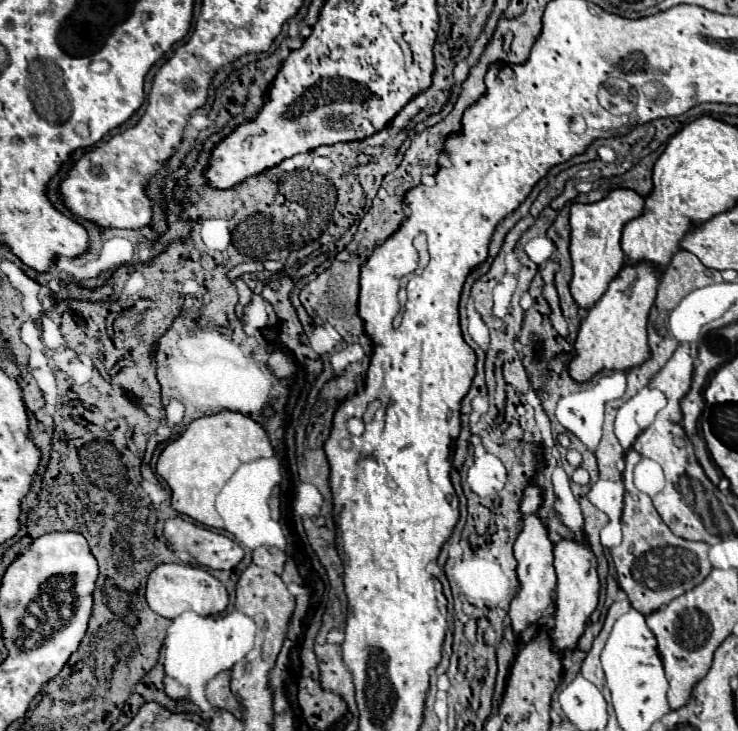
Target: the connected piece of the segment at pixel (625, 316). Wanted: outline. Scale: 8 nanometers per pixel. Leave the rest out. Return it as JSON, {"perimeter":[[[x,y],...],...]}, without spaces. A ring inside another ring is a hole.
{"perimeter":[[[640,263],[636,267],[622,267],[618,277],[610,283],[608,291],[600,297],[596,307],[588,311],[580,325],[578,337],[574,341],[576,355],[568,365],[568,373],[574,381],[588,383],[596,373],[604,369],[628,371],[650,359],[646,323],[656,299],[656,287],[658,271],[654,265]]]}

